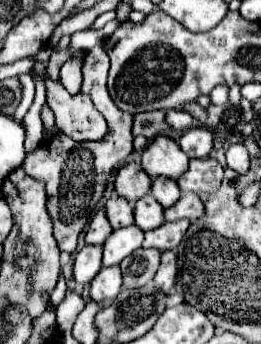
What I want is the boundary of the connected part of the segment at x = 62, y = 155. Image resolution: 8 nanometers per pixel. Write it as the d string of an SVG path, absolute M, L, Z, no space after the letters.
M94 46L92 50L86 52L86 58L84 58L84 66L82 66L82 88L80 92L82 94L88 94L92 100L94 100L94 106L102 112L102 116L106 120L110 120L108 124L108 132L102 140L96 140L96 142L74 142L70 140L64 132L58 132L54 136L54 140L48 140L48 142L42 142L38 146L38 150L26 154L26 160L22 162L22 168L26 170L28 176L32 178L42 178L46 182L46 192L48 192L48 210L50 210L50 216L52 216L52 222L54 222L54 236L56 236L56 242L58 242L58 248L60 250L66 250L66 252L74 252L76 250L76 242L78 242L78 234L82 232L82 228L86 226L92 210L96 208L98 200L102 198L104 194L104 188L106 188L106 182L112 174L112 170L116 166L120 166L132 152L132 140L134 140L134 134L132 134L132 124L134 124L134 116L132 114L126 114L122 110L118 110L118 106L112 102L110 94L108 94L108 88L106 88L106 70L108 70L108 58L106 58L106 52L102 50L102 46Z

